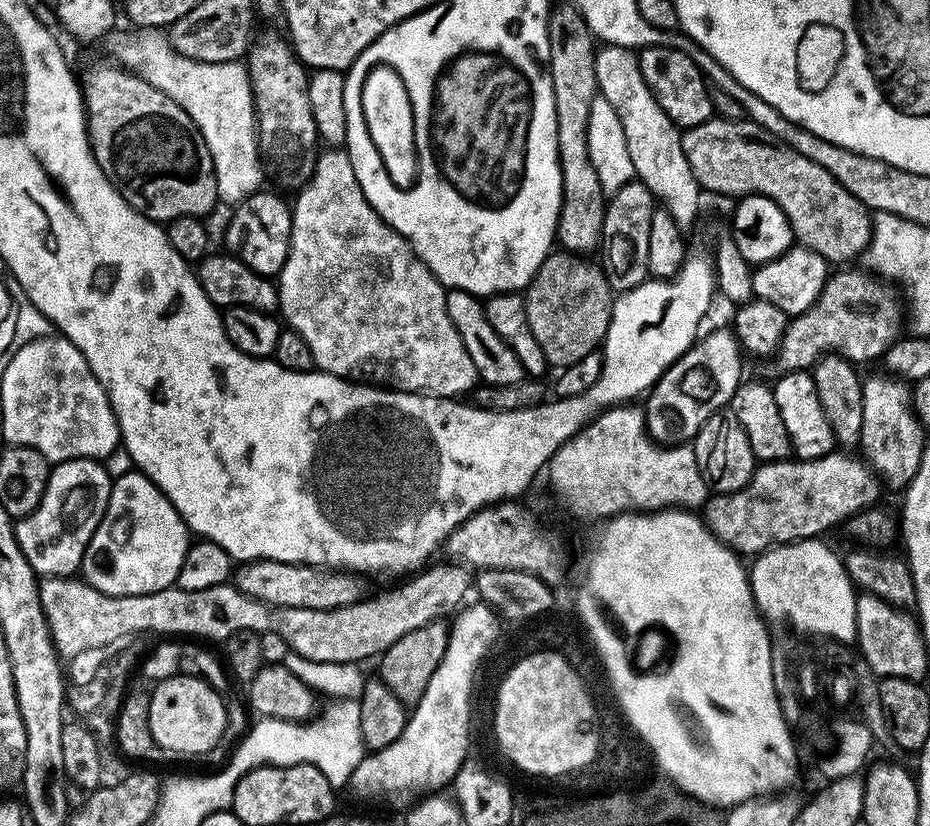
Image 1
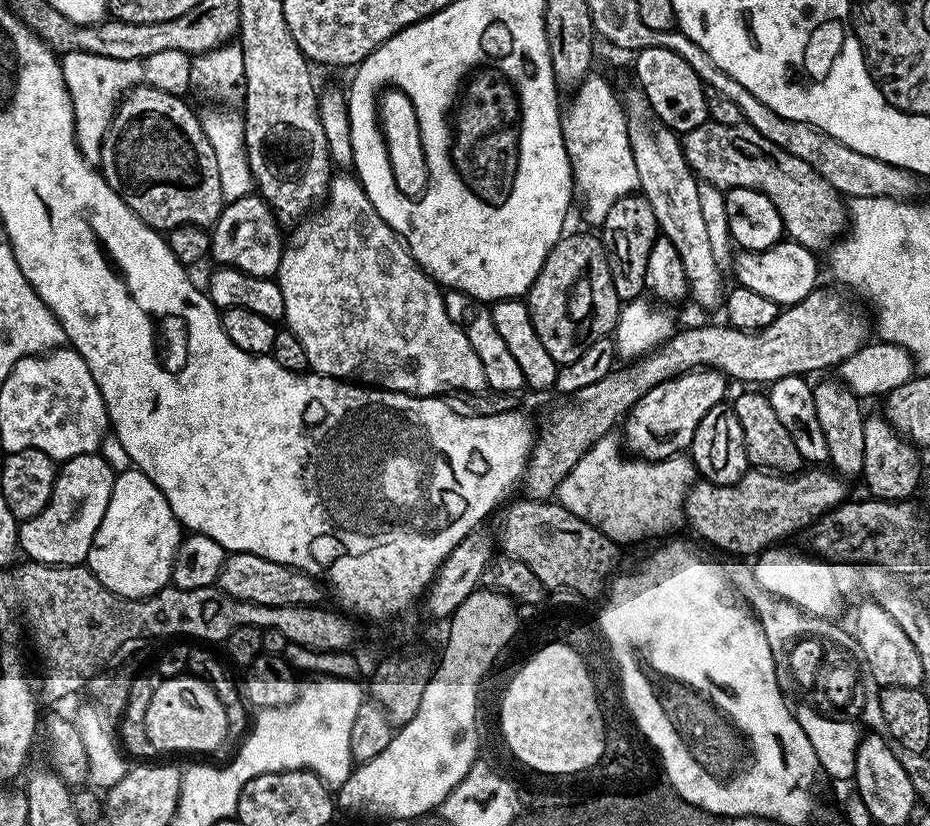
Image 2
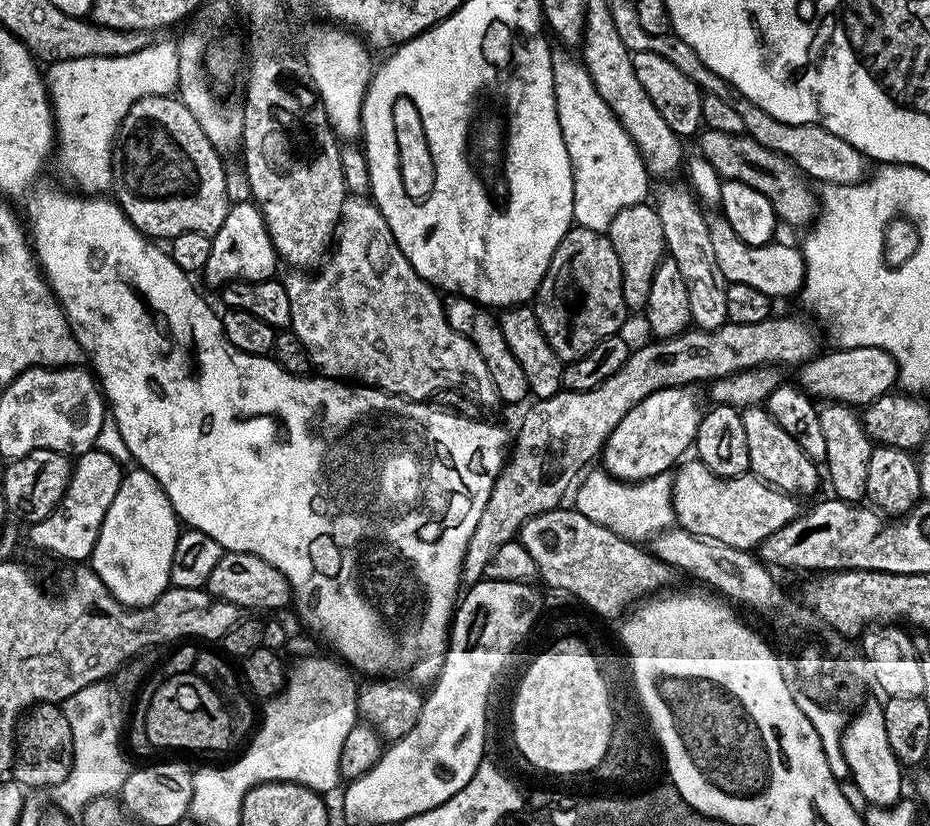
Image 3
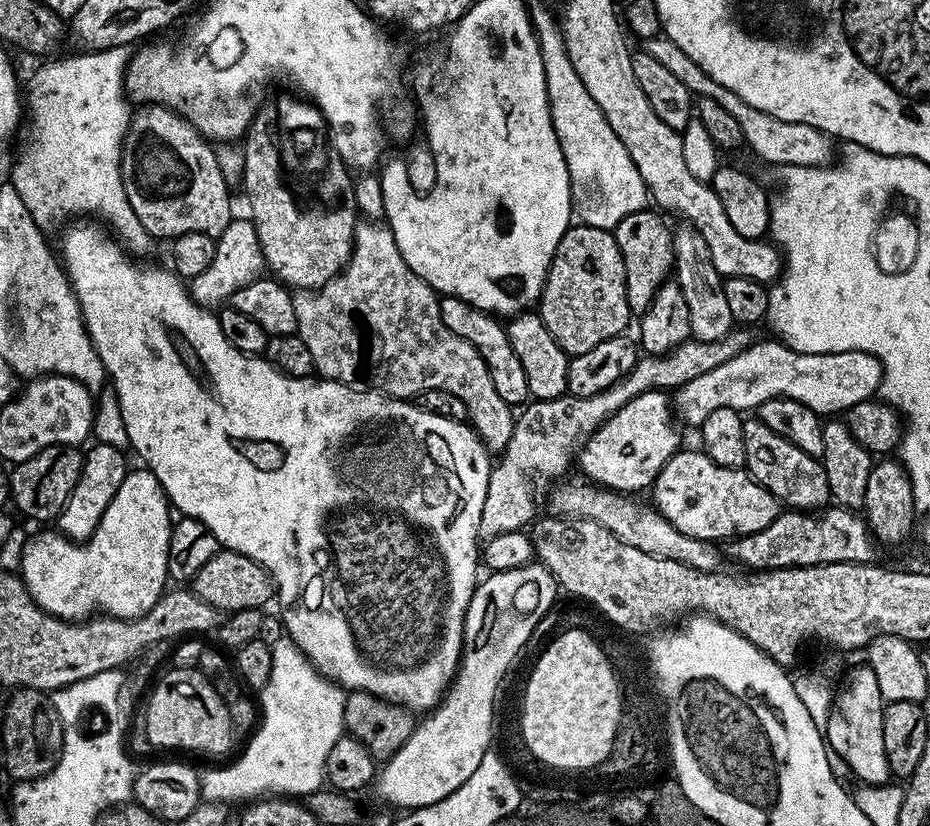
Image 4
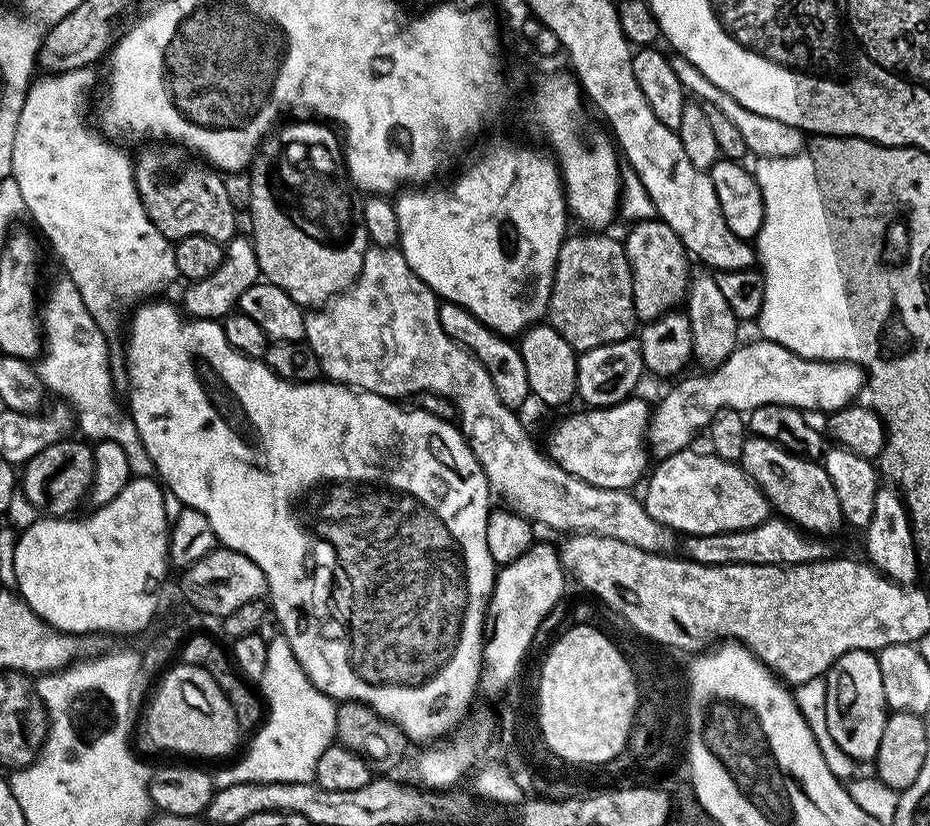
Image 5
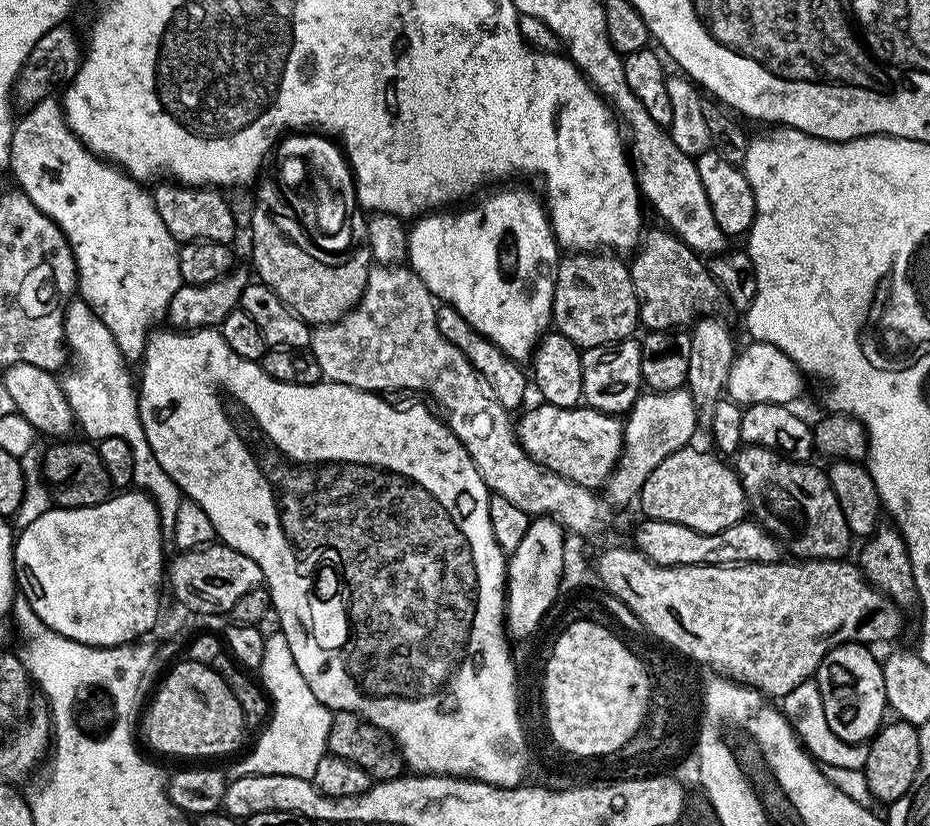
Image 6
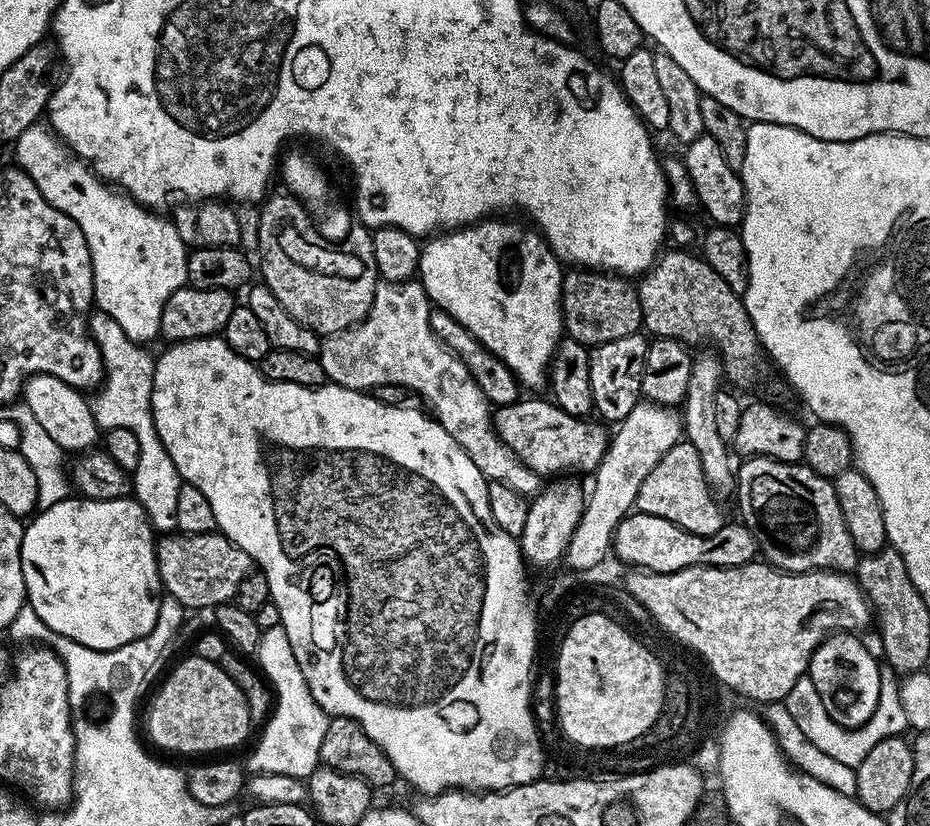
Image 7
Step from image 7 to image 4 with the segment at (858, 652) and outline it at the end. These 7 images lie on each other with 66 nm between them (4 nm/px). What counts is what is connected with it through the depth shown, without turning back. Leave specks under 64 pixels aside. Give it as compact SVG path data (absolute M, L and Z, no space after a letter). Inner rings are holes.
M866 666L850 669L844 685L837 687L832 697L826 743L833 753L844 760L849 773L860 779L861 785L885 785L890 780L886 746L882 742L885 703L878 690L878 678L874 678L874 670Z

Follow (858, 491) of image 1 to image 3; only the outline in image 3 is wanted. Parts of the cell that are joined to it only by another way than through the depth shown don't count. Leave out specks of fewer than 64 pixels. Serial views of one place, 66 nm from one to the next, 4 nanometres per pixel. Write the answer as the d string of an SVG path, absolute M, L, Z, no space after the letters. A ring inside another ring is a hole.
M688 458L675 469L672 477L673 508L676 515L676 524L679 527L690 530L690 534L702 538L718 538L718 542L726 542L726 546L759 549L760 544L774 534L774 530L782 530L786 522L790 522L798 515L797 497L790 496L786 492L779 492L777 488L767 484L765 480L759 480L754 475L719 476L714 470L706 467L698 458Z

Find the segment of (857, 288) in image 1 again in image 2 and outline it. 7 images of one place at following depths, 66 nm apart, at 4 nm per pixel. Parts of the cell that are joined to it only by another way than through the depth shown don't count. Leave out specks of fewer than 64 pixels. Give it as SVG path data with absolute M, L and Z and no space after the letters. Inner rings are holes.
M816 287L802 302L789 304L774 318L774 322L765 328L759 328L757 332L747 332L741 328L734 328L727 323L704 324L701 328L688 328L685 332L677 331L665 344L652 349L651 352L639 357L630 368L620 372L614 370L602 382L594 382L594 386L585 386L578 390L565 402L561 408L556 408L548 416L544 429L539 429L532 445L532 458L528 461L528 471L524 473L522 488L525 488L529 497L537 500L547 501L557 495L557 488L564 478L572 470L580 458L600 438L611 433L619 425L622 418L627 417L638 401L648 393L654 386L662 382L672 380L676 376L683 376L693 370L702 368L715 368L723 372L729 381L741 380L744 386L770 386L778 378L787 376L807 377L808 372L820 372L823 368L835 369L850 354L858 354L858 350L869 343L870 340L870 316L863 312L855 299L847 295L839 296L835 287Z

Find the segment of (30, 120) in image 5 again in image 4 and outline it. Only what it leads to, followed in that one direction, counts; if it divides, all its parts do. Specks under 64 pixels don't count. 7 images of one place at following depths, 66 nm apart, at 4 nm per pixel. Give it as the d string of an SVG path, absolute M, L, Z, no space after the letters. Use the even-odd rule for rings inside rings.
M127 47L107 48L101 52L85 51L80 55L84 56L68 56L65 60L56 60L60 58L45 59L41 63L44 65L29 78L28 84L26 80L26 104L27 107L28 104L32 107L32 141L29 142L28 149L17 160L14 160L14 167L10 172L11 183L18 190L18 194L26 206L26 210L34 218L34 222L40 229L49 230L48 228L54 227L59 220L64 220L67 216L84 216L80 218L96 218L92 216L101 216L105 220L103 223L114 233L115 239L129 253L148 252L151 250L152 244L154 244L154 237L148 233L146 226L142 226L142 222L138 220L138 214L134 214L134 206L130 206L130 198L126 198L126 190L124 189L124 182L120 173L120 146L124 143L124 136L128 133L130 123L130 111L128 112L130 100L126 95L124 86L124 73L127 72L130 63L129 49Z

